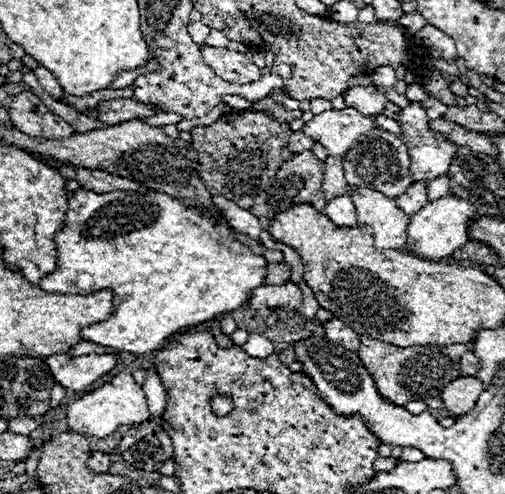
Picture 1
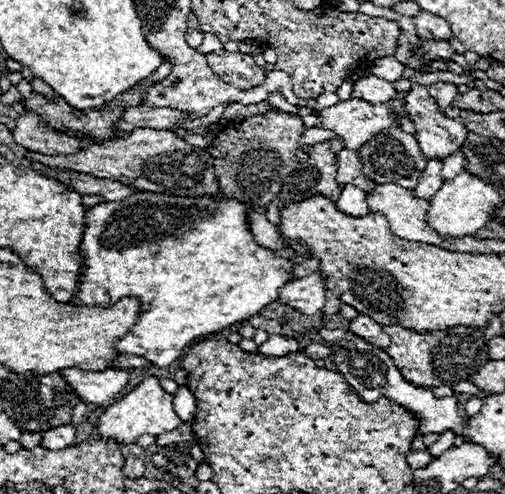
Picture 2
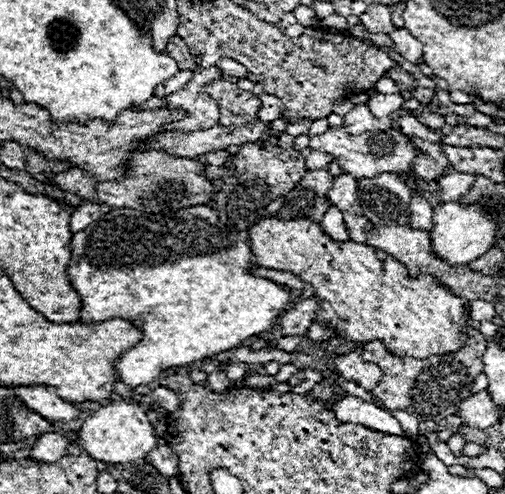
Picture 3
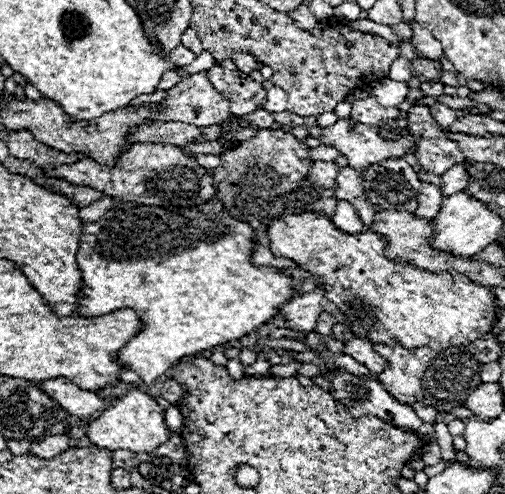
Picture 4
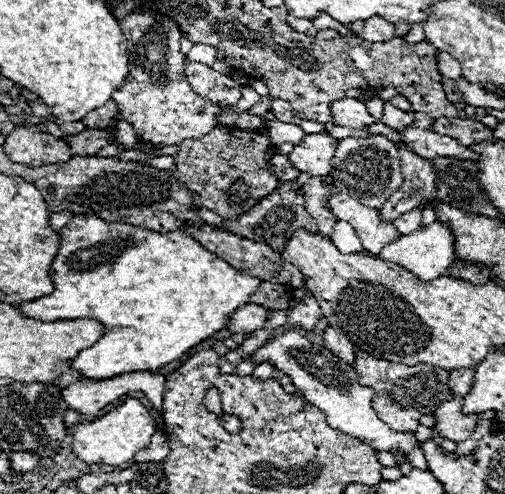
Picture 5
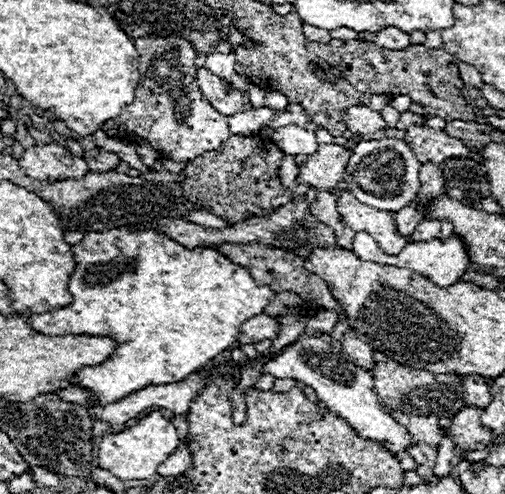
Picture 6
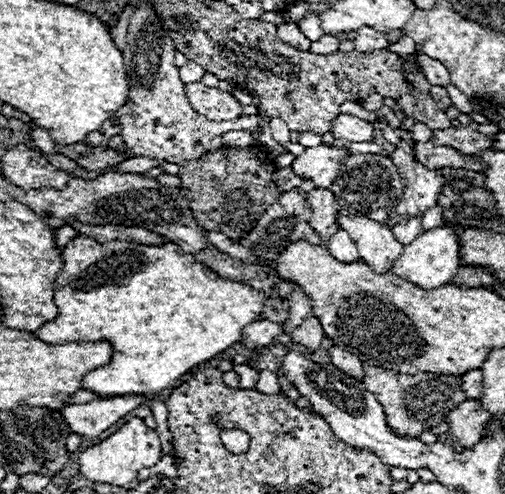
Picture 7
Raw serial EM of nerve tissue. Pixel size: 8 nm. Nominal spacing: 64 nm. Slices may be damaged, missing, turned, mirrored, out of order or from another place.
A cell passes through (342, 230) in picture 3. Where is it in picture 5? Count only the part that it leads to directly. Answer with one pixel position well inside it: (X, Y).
(345, 238)

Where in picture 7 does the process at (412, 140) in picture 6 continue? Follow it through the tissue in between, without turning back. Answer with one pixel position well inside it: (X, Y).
(434, 157)

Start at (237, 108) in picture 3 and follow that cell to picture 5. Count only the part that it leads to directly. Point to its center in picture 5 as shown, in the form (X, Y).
(219, 89)

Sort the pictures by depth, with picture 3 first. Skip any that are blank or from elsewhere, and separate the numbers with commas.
3, 4, 2, 1, 7, 5, 6

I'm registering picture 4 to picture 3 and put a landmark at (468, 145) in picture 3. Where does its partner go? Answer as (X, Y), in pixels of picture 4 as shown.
(481, 132)

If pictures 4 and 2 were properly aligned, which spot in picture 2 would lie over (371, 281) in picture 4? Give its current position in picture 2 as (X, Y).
(381, 258)

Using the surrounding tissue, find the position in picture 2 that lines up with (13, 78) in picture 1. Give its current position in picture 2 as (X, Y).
(16, 97)

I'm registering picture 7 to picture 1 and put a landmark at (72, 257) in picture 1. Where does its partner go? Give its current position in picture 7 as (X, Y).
(77, 306)

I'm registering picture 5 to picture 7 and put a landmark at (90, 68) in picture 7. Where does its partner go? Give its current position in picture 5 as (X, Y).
(98, 47)

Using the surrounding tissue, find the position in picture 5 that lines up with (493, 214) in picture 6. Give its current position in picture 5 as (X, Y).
(473, 210)

